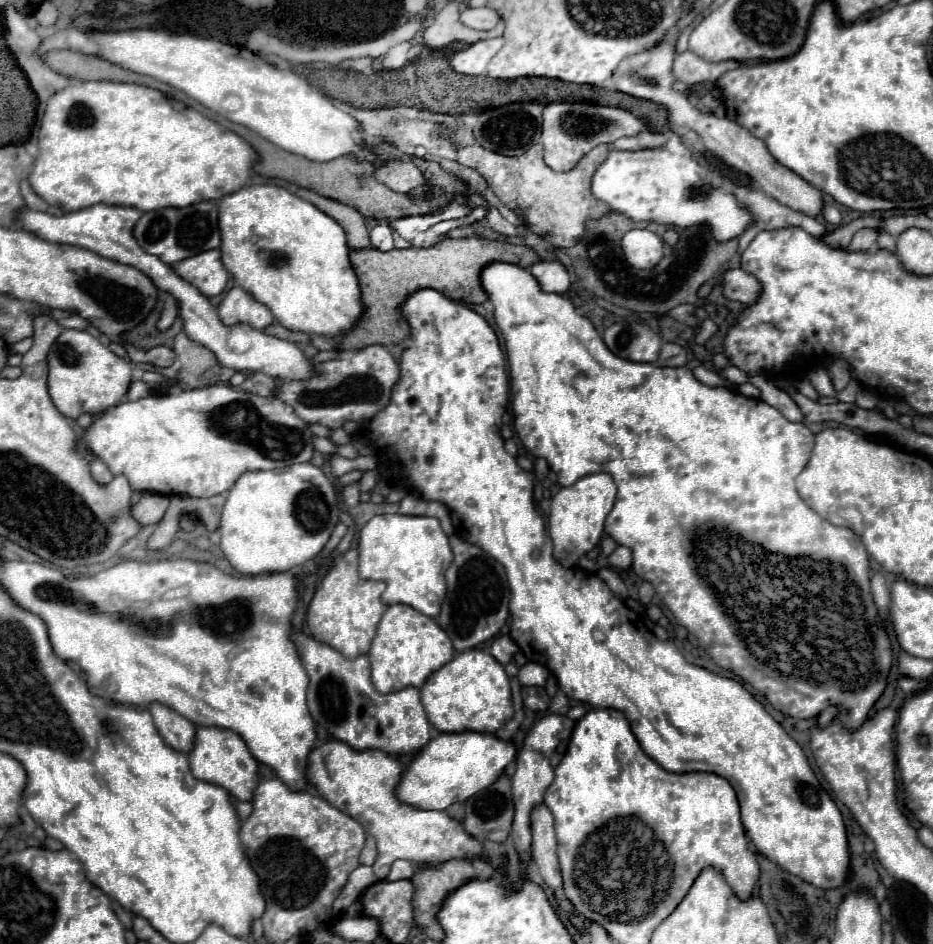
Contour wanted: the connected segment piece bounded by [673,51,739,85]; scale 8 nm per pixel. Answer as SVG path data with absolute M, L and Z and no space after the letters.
M685 51L685 53L675 53L675 63L673 63L673 75L677 81L683 81L687 85L695 85L695 83L713 83L717 81L723 73L731 71L739 67L739 63L731 61L729 63L707 63L703 59L699 59L697 55Z

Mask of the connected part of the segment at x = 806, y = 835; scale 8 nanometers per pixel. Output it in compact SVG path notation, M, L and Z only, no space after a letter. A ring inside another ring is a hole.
M421 289L415 291L405 305L401 307L401 313L405 315L405 319L411 325L411 347L405 349L403 357L401 357L401 379L399 379L399 387L395 387L395 395L391 397L391 403L387 407L387 411L383 411L383 415L375 415L375 419L371 419L369 429L361 431L361 435L367 435L377 449L391 449L399 455L401 465L399 465L399 473L393 477L393 483L401 483L401 485L411 485L413 489L417 489L421 493L423 499L427 501L441 501L449 507L451 511L451 519L453 519L453 527L455 533L467 541L467 543L475 543L479 547L483 547L483 551L487 551L493 559L499 559L499 563L503 563L505 571L507 571L507 579L509 579L509 589L511 589L511 601L509 601L509 611L511 611L511 637L515 639L515 643L519 645L519 649L525 653L525 657L529 661L535 661L539 665L547 665L549 671L557 677L559 687L563 689L563 693L571 699L577 701L585 701L591 703L593 707L605 707L605 709L617 709L623 711L623 715L627 715L629 723L631 723L631 731L635 733L635 737L639 739L639 745L643 747L643 751L655 759L663 769L673 771L673 773L687 773L687 771L709 771L715 773L723 779L727 779L731 783L731 787L737 793L739 805L741 805L741 819L745 825L745 833L747 837L755 843L755 847L759 849L759 853L763 853L765 857L769 857L771 861L775 861L781 869L801 877L803 881L819 887L819 889L837 889L841 887L851 873L851 851L849 851L849 843L847 843L847 833L845 833L845 823L843 823L843 815L839 811L839 807L835 805L835 801L829 797L829 793L819 785L803 749L785 733L785 729L763 709L763 705L735 679L729 677L721 677L715 675L703 667L685 663L685 657L679 653L679 649L673 645L673 641L659 641L651 630L645 629L641 619L637 617L635 611L627 609L625 605L621 605L619 599L615 599L609 591L609 587L597 577L597 575L585 575L585 571L573 571L573 569L563 569L559 567L559 563L555 563L555 559L551 557L551 539L545 535L545 527L543 527L543 519L539 517L539 513L533 507L533 481L535 475L525 473L515 457L511 457L505 447L503 447L503 439L501 439L501 417L507 405L507 397L509 397L509 381L507 381L507 373L505 373L505 357L501 353L499 341L495 337L495 331L487 325L487 321L477 315L475 311L471 311L469 307L447 299L445 295L441 295L435 289ZM533 549L541 549L541 557L533 559Z

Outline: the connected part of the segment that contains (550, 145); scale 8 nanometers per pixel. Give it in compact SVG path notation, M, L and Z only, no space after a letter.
M549 103L543 107L543 147L545 163L555 171L569 171L579 159L599 143L613 143L623 135L635 135L645 127L641 119L619 107L593 103Z

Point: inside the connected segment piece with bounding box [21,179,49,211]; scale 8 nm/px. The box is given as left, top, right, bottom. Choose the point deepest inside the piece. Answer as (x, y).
(33, 201)

